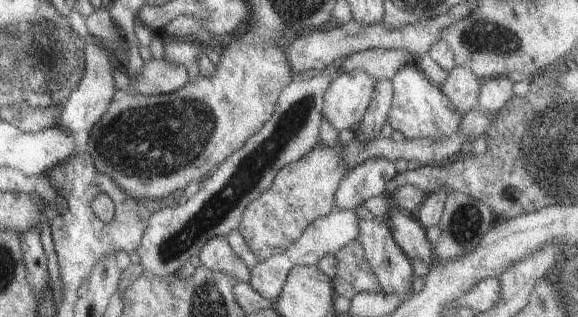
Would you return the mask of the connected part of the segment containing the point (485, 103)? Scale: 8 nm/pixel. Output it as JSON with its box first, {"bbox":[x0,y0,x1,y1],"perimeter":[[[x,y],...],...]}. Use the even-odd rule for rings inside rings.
{"bbox":[474,77,512,113],"perimeter":[[[508,77],[486,80],[478,91],[478,99],[474,103],[482,113],[494,113],[501,109],[512,97],[512,82]]]}

